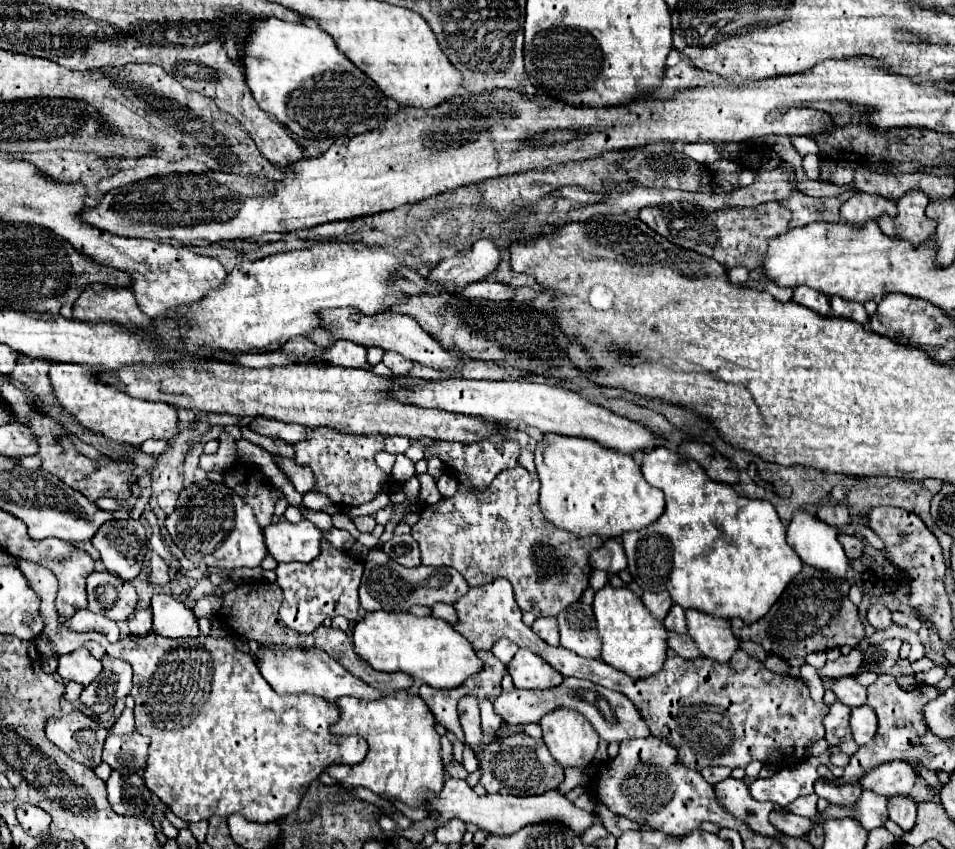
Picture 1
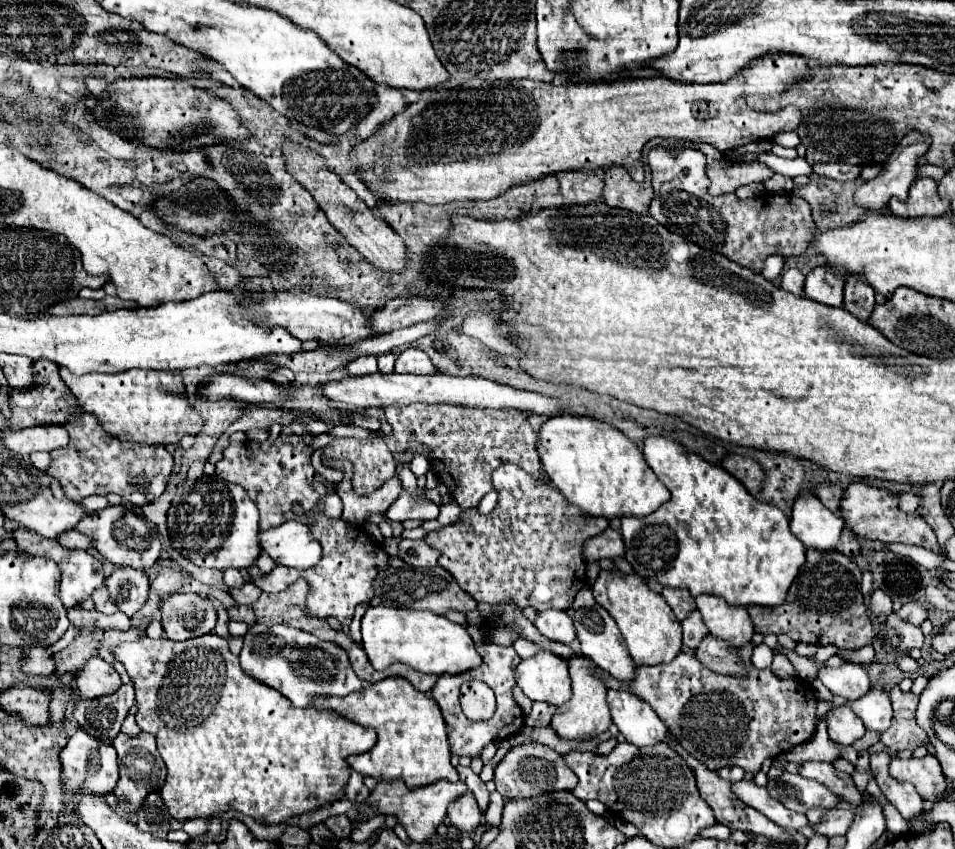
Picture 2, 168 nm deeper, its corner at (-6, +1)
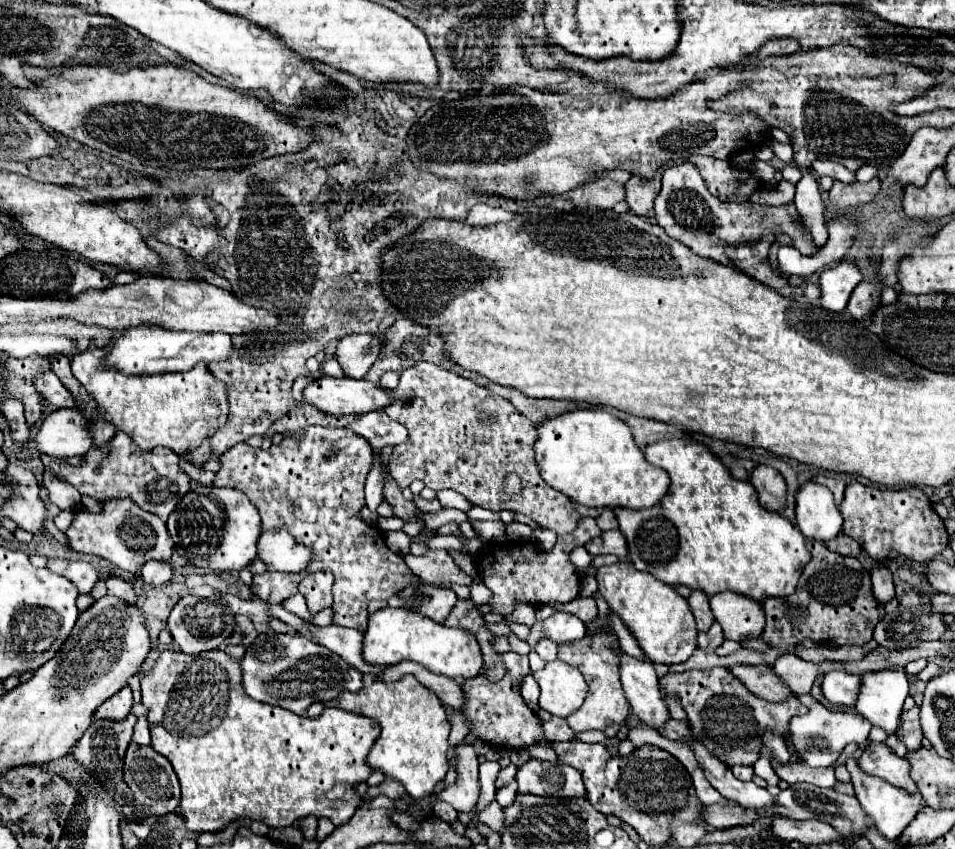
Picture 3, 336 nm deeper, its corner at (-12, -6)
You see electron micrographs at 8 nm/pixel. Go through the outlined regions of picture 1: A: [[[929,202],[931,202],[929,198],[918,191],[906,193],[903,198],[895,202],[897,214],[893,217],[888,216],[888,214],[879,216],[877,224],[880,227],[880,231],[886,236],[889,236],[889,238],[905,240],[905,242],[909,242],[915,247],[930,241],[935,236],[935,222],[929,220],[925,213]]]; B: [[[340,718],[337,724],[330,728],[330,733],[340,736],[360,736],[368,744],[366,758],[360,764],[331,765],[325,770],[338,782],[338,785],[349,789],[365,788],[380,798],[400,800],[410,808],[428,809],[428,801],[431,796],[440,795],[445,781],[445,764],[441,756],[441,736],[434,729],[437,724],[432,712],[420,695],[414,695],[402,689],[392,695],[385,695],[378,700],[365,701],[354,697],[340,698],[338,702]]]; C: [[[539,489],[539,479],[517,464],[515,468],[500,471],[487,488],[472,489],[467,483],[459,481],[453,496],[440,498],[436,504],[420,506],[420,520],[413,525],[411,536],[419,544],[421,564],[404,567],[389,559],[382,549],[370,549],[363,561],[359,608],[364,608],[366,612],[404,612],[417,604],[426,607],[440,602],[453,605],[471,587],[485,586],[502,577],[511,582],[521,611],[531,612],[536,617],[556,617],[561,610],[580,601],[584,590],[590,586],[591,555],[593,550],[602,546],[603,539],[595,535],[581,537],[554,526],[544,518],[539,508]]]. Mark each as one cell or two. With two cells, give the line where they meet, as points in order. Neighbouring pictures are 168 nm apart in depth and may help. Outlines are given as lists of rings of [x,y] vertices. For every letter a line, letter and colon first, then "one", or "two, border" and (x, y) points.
A: one
B: one
C: two, border (421, 564), (449, 565), (471, 586)

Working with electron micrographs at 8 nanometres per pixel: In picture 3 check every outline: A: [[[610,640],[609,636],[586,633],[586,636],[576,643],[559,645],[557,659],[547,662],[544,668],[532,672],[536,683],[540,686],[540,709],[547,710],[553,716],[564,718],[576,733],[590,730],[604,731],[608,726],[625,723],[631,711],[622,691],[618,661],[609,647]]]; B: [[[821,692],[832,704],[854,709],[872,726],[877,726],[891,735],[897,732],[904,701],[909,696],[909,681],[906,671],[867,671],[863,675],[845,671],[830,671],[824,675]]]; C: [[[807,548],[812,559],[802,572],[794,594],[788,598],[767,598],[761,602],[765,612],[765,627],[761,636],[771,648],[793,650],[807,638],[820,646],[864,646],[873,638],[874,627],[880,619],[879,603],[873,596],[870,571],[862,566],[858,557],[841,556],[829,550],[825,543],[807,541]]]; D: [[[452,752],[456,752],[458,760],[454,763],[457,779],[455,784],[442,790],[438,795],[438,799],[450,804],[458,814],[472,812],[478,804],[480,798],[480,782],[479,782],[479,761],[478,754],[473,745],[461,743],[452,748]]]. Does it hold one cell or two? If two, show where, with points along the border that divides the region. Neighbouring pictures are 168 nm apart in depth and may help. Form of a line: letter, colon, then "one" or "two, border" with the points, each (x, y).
A: two, border (557, 659), (573, 665), (583, 676), (587, 686), (581, 704), (564, 718)
B: two, border (861, 675), (861, 687), (853, 708)
C: one
D: one

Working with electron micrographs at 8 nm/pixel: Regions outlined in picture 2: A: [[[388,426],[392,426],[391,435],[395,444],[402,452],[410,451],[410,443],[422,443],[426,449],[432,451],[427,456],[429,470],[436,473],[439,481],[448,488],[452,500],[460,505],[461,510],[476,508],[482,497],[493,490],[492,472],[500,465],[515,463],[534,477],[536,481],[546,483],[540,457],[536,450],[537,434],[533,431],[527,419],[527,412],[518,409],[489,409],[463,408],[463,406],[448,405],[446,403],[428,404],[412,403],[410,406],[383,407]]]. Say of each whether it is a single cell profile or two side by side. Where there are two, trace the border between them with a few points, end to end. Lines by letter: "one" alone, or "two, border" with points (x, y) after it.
A: one

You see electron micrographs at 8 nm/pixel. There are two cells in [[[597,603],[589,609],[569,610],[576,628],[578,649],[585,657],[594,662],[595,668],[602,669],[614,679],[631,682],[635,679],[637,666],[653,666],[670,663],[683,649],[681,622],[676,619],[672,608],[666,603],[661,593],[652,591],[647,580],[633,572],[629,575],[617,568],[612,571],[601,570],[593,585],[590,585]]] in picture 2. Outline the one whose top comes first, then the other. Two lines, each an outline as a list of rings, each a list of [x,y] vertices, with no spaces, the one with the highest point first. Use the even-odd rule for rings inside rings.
[[[617,568],[612,571],[601,570],[593,585],[590,585],[595,602],[602,605],[606,612],[616,621],[616,626],[622,634],[623,641],[626,642],[627,652],[630,652],[635,666],[653,666],[661,663],[670,663],[683,649],[683,632],[681,622],[676,619],[672,608],[666,603],[661,593],[652,591],[647,580],[633,572],[629,575],[622,573]]]
[[[594,605],[589,609],[583,608],[577,611],[568,611],[571,619],[574,620],[576,628],[578,649],[585,657],[594,662],[595,668],[602,669],[614,679],[621,682],[631,682],[635,679],[637,666],[632,660],[630,652],[627,652],[626,642],[616,626],[616,621],[602,605]]]

